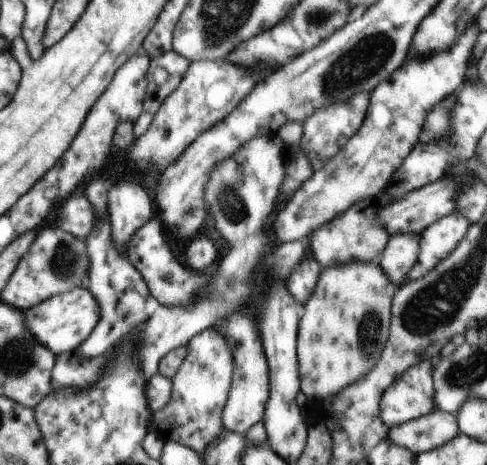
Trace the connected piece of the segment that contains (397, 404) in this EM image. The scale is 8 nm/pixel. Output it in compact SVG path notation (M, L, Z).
M422 361L384 391L379 404L384 424L392 428L436 410L432 373L430 361Z

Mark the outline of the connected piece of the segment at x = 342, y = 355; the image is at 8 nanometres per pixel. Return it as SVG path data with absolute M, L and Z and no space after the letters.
M352 262L324 269L310 300L303 307L297 338L301 391L311 400L324 402L336 397L374 368L389 335L391 304L398 290L378 263Z

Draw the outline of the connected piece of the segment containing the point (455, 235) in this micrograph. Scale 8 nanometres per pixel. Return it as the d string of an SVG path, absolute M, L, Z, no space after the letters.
M452 211L428 225L419 234L419 253L409 272L409 280L427 275L464 238L470 222L460 211Z

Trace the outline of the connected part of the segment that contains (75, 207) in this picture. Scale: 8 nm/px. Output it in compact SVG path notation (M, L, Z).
M70 196L58 210L58 226L80 239L85 239L96 226L94 206L86 200L86 196Z

